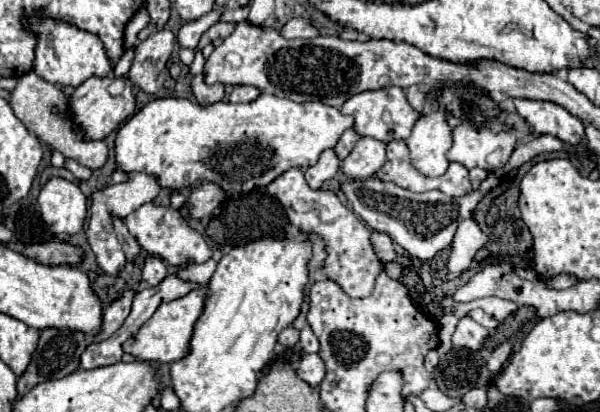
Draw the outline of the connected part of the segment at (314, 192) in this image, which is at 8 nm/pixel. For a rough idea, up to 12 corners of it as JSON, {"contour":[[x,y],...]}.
{"contour":[[302,169],[276,177],[294,227],[322,237],[324,275],[368,297],[382,271],[370,231]]}

